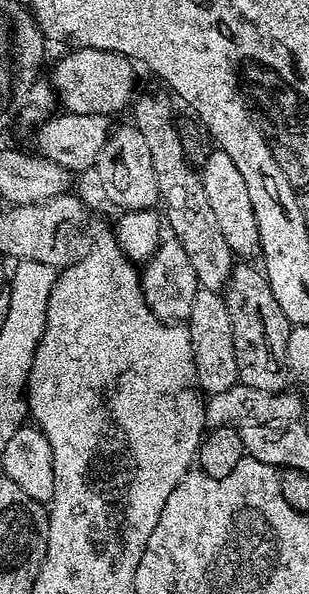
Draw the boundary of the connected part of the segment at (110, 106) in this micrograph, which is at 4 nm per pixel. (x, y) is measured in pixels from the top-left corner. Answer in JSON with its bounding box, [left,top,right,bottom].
[52,47,136,116]

